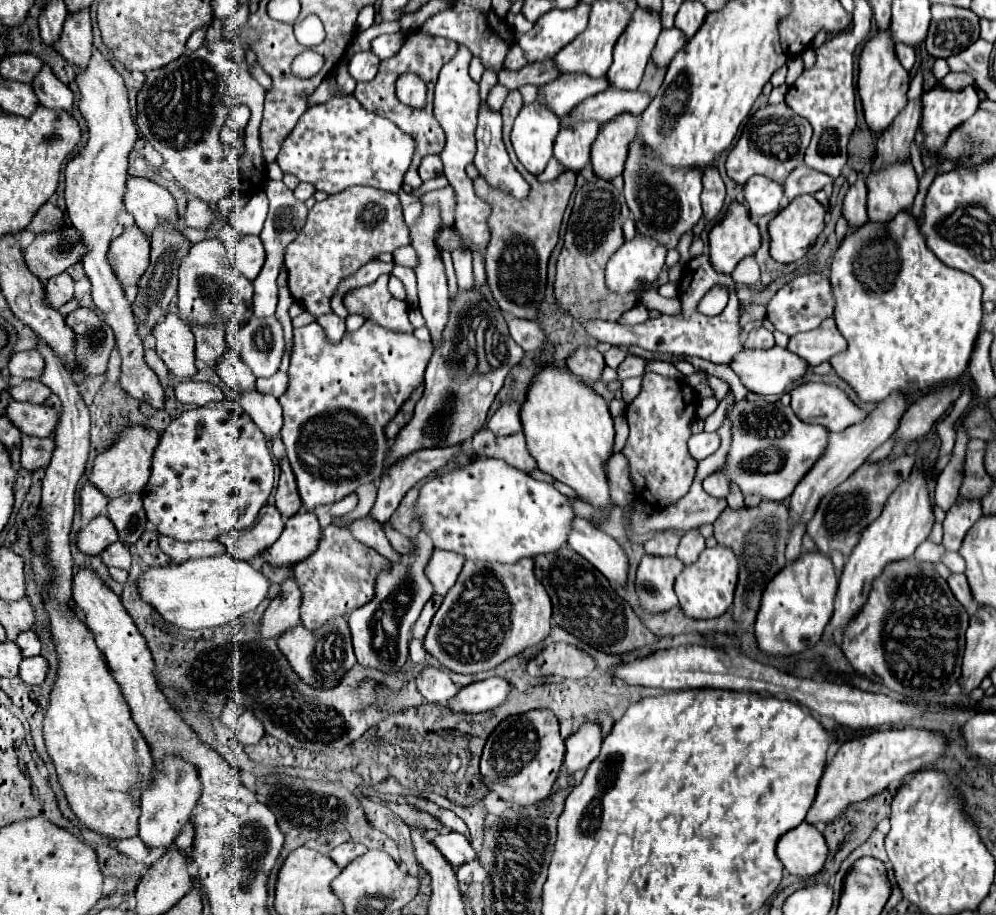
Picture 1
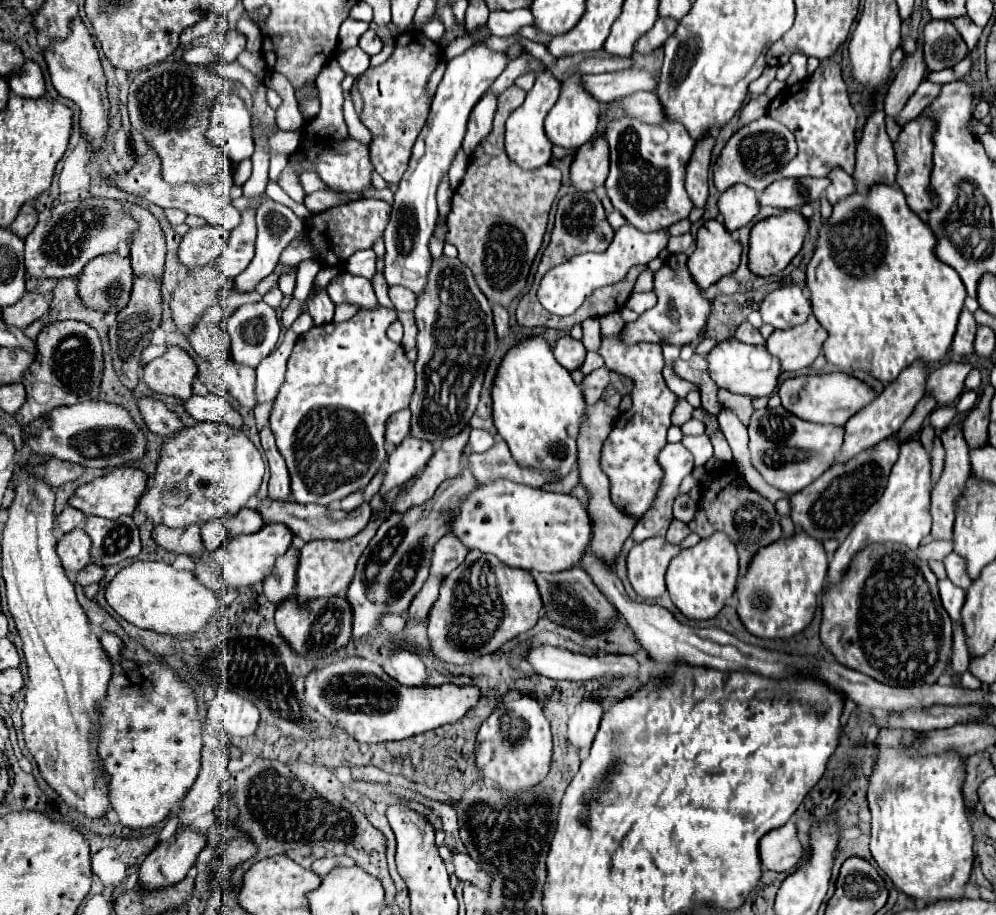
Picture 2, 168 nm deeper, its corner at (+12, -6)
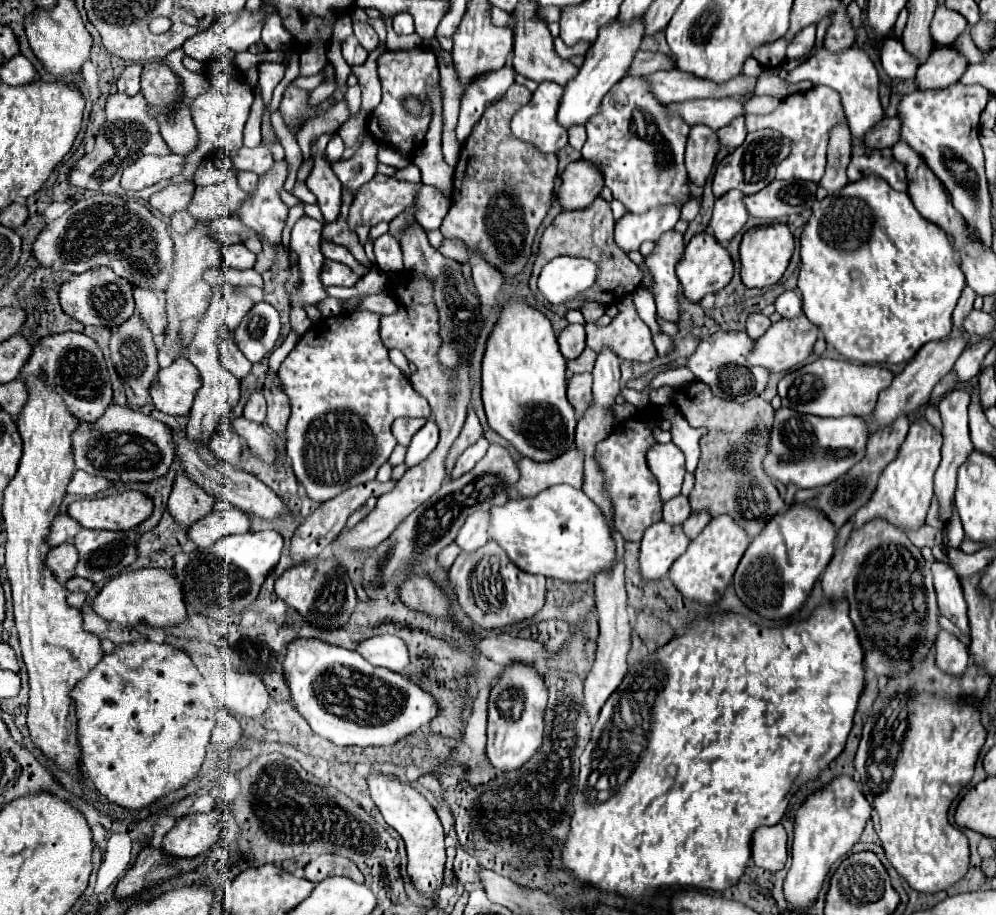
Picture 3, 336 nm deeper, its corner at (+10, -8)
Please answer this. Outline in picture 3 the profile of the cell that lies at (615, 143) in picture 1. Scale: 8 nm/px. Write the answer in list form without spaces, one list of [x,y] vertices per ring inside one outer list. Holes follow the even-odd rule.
[[[572,162],[562,172],[562,184],[556,190],[554,198],[560,202],[562,210],[582,210],[600,194],[604,182],[602,174],[588,166],[588,162]]]

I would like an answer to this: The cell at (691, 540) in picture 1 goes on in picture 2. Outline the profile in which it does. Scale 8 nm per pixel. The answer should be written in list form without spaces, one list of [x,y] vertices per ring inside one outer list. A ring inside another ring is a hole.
[[[674,520],[672,524],[670,524],[670,528],[668,528],[668,534],[666,534],[666,540],[668,540],[668,544],[674,544],[674,546],[680,546],[682,544],[682,540],[686,538],[690,534],[690,528],[686,526],[686,524],[682,524],[682,522],[678,522],[678,520]]]

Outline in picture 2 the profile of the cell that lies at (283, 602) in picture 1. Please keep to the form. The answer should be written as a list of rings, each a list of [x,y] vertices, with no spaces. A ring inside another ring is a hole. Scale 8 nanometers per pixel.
[[[290,548],[280,560],[276,560],[274,572],[264,580],[264,596],[278,606],[284,600],[290,600],[294,596],[294,584],[296,584],[296,560],[298,554]]]

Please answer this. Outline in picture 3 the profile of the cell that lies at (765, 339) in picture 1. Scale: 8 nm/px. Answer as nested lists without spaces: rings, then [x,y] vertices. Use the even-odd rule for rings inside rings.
[[[750,314],[750,318],[746,320],[746,332],[752,340],[760,338],[770,326],[770,318],[764,314]]]

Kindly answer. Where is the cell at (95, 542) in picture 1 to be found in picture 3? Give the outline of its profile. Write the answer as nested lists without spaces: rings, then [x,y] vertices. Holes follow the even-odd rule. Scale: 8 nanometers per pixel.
[[[62,544],[56,548],[50,548],[50,552],[46,554],[46,566],[52,570],[52,574],[56,576],[58,582],[66,582],[74,576],[74,562],[78,560],[78,554],[74,550],[74,544]]]

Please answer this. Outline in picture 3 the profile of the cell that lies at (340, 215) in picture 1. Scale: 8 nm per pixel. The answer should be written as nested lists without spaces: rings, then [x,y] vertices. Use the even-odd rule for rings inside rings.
[[[376,174],[354,196],[350,206],[348,224],[354,230],[356,224],[376,226],[378,222],[394,220],[404,208],[414,204],[418,184],[398,180],[394,176]]]

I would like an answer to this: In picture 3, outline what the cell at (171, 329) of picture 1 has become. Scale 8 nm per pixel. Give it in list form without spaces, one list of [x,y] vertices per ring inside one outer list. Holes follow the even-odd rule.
[[[180,356],[174,360],[170,368],[164,368],[158,372],[158,382],[152,386],[152,402],[154,406],[172,416],[186,416],[192,408],[194,394],[202,386],[200,372],[196,366]]]

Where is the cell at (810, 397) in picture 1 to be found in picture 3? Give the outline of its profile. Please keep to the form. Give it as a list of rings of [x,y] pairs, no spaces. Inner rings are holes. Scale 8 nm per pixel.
[[[820,356],[816,362],[788,372],[778,382],[778,394],[782,398],[784,408],[792,408],[798,412],[824,416],[824,418],[856,414],[868,420],[874,412],[880,390],[888,388],[892,378],[894,374],[888,368],[882,368],[878,364],[866,366],[866,364],[852,364],[846,360],[832,360]]]

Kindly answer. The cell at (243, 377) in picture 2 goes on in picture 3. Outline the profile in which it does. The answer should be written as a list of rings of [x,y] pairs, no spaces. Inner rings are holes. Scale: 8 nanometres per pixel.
[[[226,334],[226,336],[220,338],[218,350],[220,350],[220,362],[222,362],[222,366],[228,368],[238,380],[244,380],[250,374],[252,362],[238,350],[232,334]]]

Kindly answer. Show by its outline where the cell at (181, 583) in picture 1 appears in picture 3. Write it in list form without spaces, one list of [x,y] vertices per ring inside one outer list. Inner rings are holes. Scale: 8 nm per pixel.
[[[162,568],[130,570],[112,578],[92,600],[92,610],[106,622],[120,626],[176,626],[188,618],[186,602],[182,600],[182,586],[178,586],[174,576]]]

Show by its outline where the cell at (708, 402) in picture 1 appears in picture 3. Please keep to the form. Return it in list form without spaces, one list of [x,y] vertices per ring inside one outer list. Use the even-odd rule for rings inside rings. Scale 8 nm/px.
[[[694,380],[674,390],[672,404],[692,428],[704,428],[700,438],[700,462],[694,472],[694,488],[690,492],[692,510],[708,508],[712,516],[730,514],[748,534],[754,538],[766,520],[784,508],[776,486],[762,468],[762,460],[768,454],[768,440],[774,422],[774,408],[760,396],[748,402],[734,402],[714,398],[712,390]]]

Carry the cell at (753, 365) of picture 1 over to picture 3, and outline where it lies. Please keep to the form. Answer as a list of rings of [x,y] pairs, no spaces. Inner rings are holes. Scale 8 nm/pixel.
[[[720,330],[712,336],[704,338],[696,346],[694,354],[688,358],[686,368],[696,376],[696,380],[710,386],[714,396],[724,398],[724,400],[744,402],[754,396],[760,396],[764,392],[764,388],[768,384],[768,376],[770,376],[770,372],[762,370],[762,366],[746,364],[746,356],[750,354],[752,346],[754,346],[754,342],[744,330],[734,330],[734,332]]]

